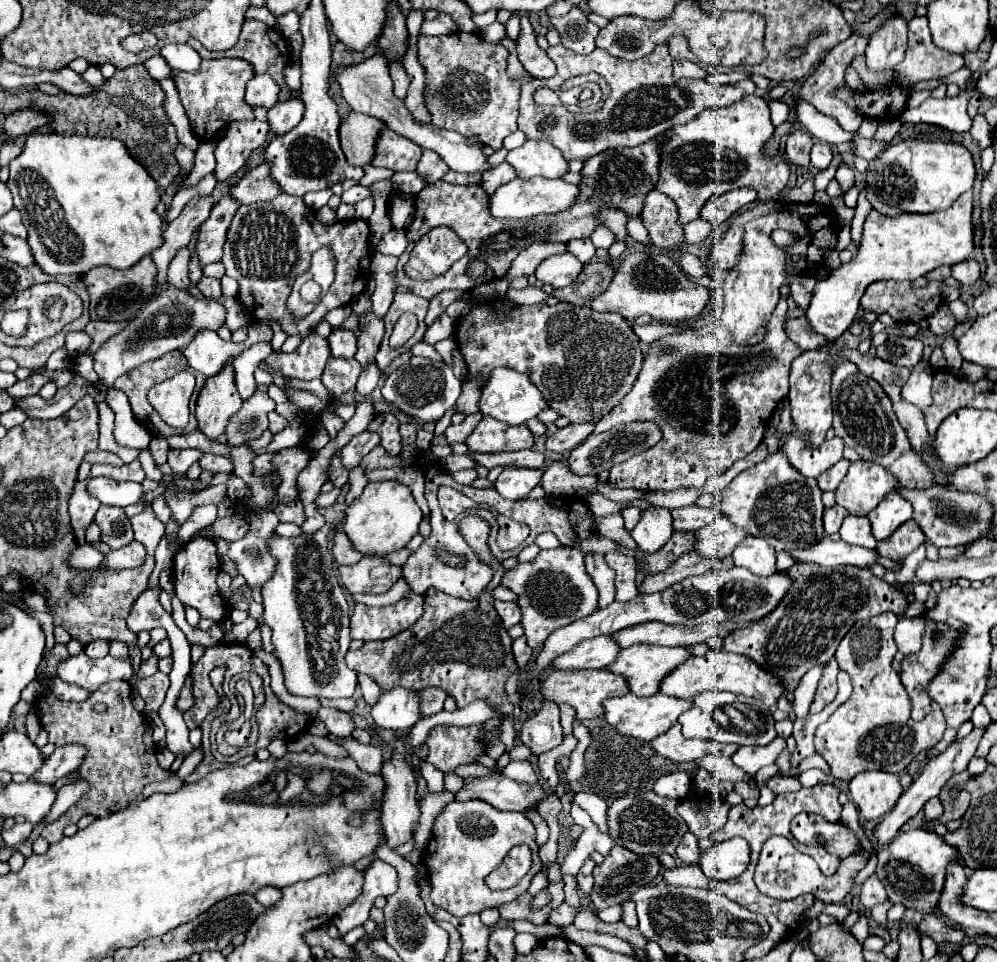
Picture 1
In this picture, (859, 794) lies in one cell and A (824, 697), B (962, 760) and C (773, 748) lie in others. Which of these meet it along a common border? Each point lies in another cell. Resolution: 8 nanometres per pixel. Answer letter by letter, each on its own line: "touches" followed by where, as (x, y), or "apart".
A: apart
B: touches (891, 809)
C: apart

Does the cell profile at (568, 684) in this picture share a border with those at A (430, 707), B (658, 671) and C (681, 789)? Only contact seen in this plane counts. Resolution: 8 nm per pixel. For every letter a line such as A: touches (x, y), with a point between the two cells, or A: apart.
A: apart
B: touches (622, 675)
C: apart

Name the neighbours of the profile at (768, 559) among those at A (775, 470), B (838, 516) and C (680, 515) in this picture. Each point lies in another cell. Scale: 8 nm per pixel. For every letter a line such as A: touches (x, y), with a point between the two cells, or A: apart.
A: touches (765, 540)
B: apart
C: apart

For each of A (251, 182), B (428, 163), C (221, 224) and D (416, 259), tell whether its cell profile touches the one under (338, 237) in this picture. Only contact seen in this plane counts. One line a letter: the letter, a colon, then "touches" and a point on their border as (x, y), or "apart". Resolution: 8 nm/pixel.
A: touches (262, 202)
B: apart
C: touches (226, 232)
D: apart

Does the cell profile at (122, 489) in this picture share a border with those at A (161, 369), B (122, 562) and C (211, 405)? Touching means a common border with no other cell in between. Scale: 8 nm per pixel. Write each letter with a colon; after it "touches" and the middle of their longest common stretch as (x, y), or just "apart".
A: apart
B: apart
C: apart

